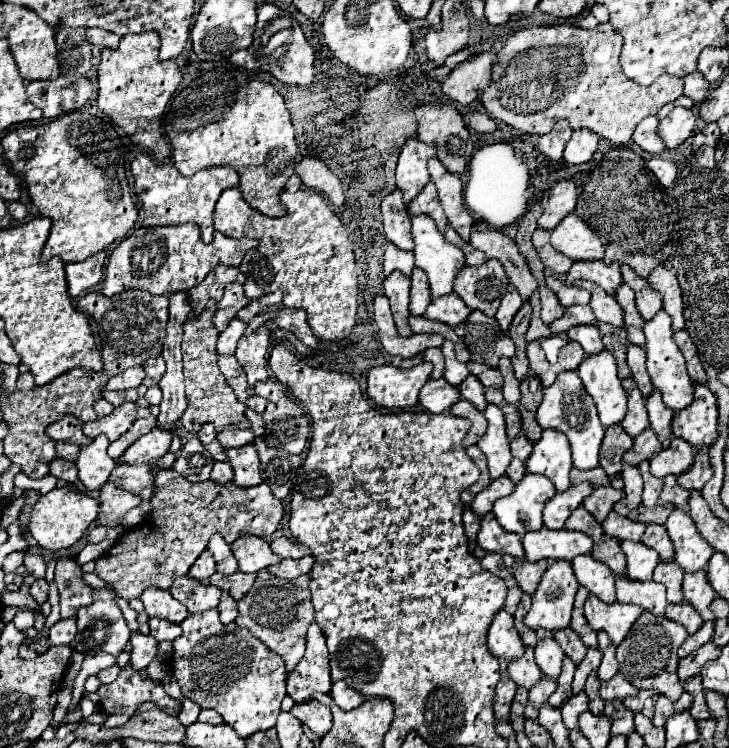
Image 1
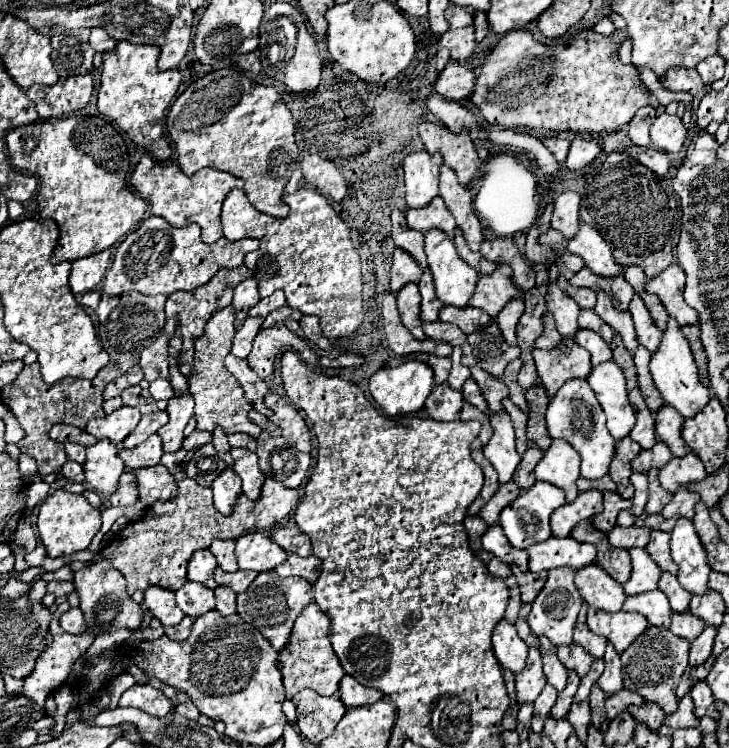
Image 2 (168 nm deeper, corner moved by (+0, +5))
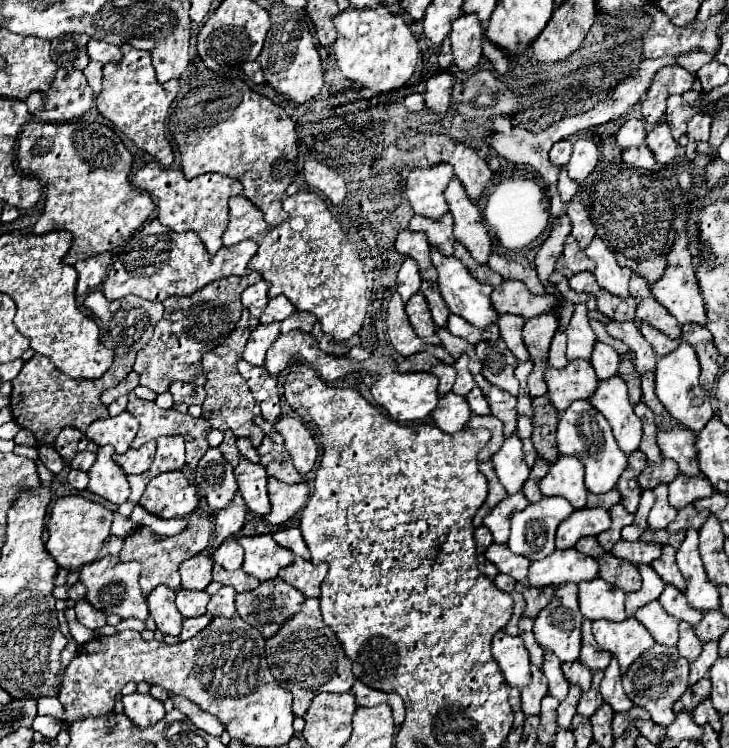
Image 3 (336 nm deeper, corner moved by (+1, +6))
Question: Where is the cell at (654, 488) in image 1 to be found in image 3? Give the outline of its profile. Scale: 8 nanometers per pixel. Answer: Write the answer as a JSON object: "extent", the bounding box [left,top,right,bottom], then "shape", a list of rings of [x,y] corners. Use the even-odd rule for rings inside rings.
{"extent":[648,484,678,530],"shape":[[[658,484],[658,488],[654,488],[654,494],[656,494],[656,504],[648,514],[648,526],[652,530],[660,530],[660,528],[666,528],[674,520],[674,514],[678,510],[674,506],[670,506],[670,502],[668,502],[666,484]]]}

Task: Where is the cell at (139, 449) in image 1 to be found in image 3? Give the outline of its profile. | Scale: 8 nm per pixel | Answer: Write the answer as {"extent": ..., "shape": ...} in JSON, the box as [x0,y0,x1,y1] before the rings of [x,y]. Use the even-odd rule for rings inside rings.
{"extent":[114,440,156,474],"shape":[[[156,440],[146,442],[142,448],[138,450],[128,450],[126,454],[114,454],[114,462],[126,472],[126,474],[142,474],[144,470],[148,470],[152,458],[156,454]]]}

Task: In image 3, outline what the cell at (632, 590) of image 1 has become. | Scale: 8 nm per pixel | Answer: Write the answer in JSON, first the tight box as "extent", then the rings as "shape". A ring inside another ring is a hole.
{"extent":[636,600,678,646],"shape":[[[658,600],[648,602],[636,612],[636,620],[640,620],[656,642],[664,646],[676,646],[678,642],[678,620],[670,616]]]}

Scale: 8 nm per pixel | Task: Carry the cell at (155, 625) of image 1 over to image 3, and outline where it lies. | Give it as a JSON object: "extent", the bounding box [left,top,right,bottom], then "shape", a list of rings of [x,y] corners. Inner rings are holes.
{"extent":[180,616,210,640],"shape":[[[198,616],[198,618],[186,618],[184,620],[184,628],[182,628],[182,632],[180,632],[180,640],[190,640],[192,636],[196,636],[206,624],[210,622],[210,616]]]}

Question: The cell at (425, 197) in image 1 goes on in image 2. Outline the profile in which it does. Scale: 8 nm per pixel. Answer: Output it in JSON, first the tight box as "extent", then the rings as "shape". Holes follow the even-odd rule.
{"extent":[407,197,455,237],"shape":[[[441,197],[433,199],[429,207],[409,209],[407,225],[411,225],[413,229],[417,229],[421,233],[427,233],[431,229],[441,229],[441,231],[445,231],[447,237],[453,237],[453,233],[455,233],[455,219],[449,213],[449,209],[445,207]]]}

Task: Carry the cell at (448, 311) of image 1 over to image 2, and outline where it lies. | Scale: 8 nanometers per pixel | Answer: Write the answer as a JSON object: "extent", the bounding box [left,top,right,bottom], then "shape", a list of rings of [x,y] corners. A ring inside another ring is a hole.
{"extent":[441,307,491,333],"shape":[[[443,307],[441,321],[447,323],[455,323],[463,333],[471,333],[471,331],[479,331],[481,327],[485,327],[487,323],[491,323],[491,317],[475,307],[467,307],[467,309],[457,309],[457,307]]]}

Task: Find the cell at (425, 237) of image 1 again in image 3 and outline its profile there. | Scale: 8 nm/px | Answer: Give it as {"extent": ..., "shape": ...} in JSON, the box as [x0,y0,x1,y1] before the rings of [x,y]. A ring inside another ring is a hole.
{"extent":[430,246,498,328],"shape":[[[432,246],[430,256],[432,256],[432,264],[438,270],[440,294],[442,294],[442,298],[444,298],[444,302],[450,308],[452,314],[462,316],[466,322],[472,322],[478,328],[486,328],[490,322],[496,322],[498,320],[498,314],[494,312],[494,308],[490,304],[490,292],[492,292],[492,286],[490,284],[476,282],[476,278],[470,272],[466,272],[466,266],[456,256],[444,256],[434,246]]]}

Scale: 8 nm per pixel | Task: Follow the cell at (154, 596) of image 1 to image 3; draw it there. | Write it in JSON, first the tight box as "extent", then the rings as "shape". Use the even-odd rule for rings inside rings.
{"extent":[148,586,182,636],"shape":[[[158,586],[156,590],[150,592],[148,600],[148,608],[150,608],[150,616],[154,618],[158,630],[162,634],[172,634],[178,636],[182,630],[182,614],[178,614],[178,608],[174,604],[174,596],[176,592],[166,588],[166,586]]]}

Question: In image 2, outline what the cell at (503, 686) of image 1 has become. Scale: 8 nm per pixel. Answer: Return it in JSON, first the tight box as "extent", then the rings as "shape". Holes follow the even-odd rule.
{"extent":[503,693,519,731],"shape":[[[509,693],[509,699],[511,699],[511,707],[507,709],[505,717],[503,717],[503,729],[507,731],[513,731],[517,727],[517,711],[519,711],[519,703],[515,699],[515,693]]]}

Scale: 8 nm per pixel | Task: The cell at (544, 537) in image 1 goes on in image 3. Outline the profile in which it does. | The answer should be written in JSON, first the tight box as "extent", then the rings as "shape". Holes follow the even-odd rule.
{"extent":[528,548,598,586],"shape":[[[576,548],[554,550],[554,554],[530,564],[528,580],[532,586],[560,586],[564,582],[582,582],[598,576],[598,562]]]}

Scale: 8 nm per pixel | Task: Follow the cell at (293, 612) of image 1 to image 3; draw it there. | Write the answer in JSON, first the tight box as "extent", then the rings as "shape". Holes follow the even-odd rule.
{"extent":[236,578,304,638],"shape":[[[272,578],[260,582],[258,588],[242,592],[236,596],[238,616],[260,630],[264,638],[272,638],[286,620],[290,620],[304,602],[304,594],[284,582],[282,578]]]}

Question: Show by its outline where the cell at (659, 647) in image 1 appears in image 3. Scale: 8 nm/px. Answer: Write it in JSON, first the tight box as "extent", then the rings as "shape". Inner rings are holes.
{"extent":[622,644,688,726],"shape":[[[654,644],[638,660],[634,660],[630,664],[630,668],[626,670],[626,674],[622,676],[622,686],[624,686],[626,696],[636,706],[646,708],[656,724],[668,726],[674,720],[672,704],[688,688],[688,660],[684,660],[678,654],[676,646],[660,646],[660,644]]]}

